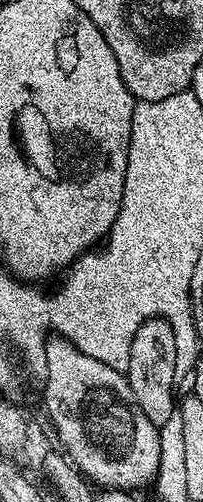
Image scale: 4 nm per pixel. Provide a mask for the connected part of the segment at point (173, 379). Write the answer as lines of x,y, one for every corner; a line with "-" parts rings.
152,317
146,323
142,323
142,327
138,327
138,331
130,343
130,367
126,376
130,391
142,411
142,415
146,415
146,419
150,419
150,423
154,423
157,427
164,424
166,419
169,419
170,413
178,407
177,398
172,398
172,384
177,384
178,378
176,376
174,331
170,327
170,323
163,317

